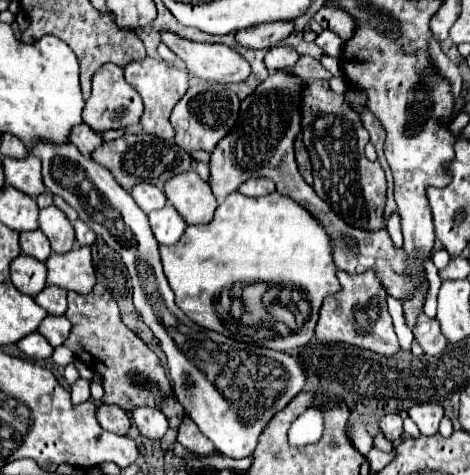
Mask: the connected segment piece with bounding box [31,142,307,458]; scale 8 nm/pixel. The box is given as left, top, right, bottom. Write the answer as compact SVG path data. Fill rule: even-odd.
M41 142L41 146L31 152L41 158L45 188L75 208L79 218L99 234L127 266L135 308L161 342L175 396L185 412L215 444L219 454L231 458L249 456L267 422L303 390L307 378L299 362L287 352L243 344L191 322L175 304L173 290L161 268L159 244L153 238L147 214L141 212L131 194L117 184L113 174L91 158L79 154L77 146L71 142L65 142L65 146L49 146L49 142Z

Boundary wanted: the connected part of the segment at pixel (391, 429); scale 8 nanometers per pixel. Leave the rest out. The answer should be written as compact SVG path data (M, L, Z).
M399 414L383 416L379 426L381 426L381 432L385 434L385 438L389 438L389 440L397 440L403 434L403 420Z

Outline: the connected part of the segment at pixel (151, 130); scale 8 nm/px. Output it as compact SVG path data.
M145 58L145 60L137 60L137 62L129 62L129 66L125 66L125 80L141 94L145 110L141 114L141 130L145 134L163 138L163 140L173 140L175 132L173 126L169 122L169 114L173 110L173 106L177 104L177 100L185 94L185 90L189 88L189 76L185 70L179 70L175 66L169 66L163 60L157 58Z

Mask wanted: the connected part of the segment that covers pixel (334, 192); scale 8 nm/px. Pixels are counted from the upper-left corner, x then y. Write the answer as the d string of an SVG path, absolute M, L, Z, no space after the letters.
M313 80L307 82L305 94L301 94L301 134L303 134L303 144L309 152L311 166L313 166L313 190L317 192L319 198L323 198L331 210L343 218L349 226L357 226L359 230L383 230L383 210L385 210L385 172L381 170L379 162L369 162L365 158L365 144L369 142L369 132L365 130L359 114L351 110L351 106L345 102L343 94L335 94L329 88L329 82L325 80Z

